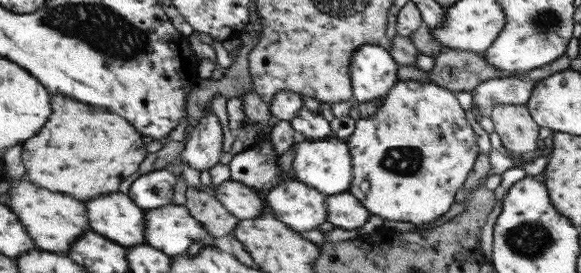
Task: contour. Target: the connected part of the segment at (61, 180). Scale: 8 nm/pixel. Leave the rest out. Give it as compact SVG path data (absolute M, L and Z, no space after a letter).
M54 96L50 124L46 124L34 140L25 142L21 160L26 176L34 184L87 201L120 190L120 184L138 172L146 160L146 144L144 134L126 117L100 112L94 106L90 108L88 104L68 96Z

